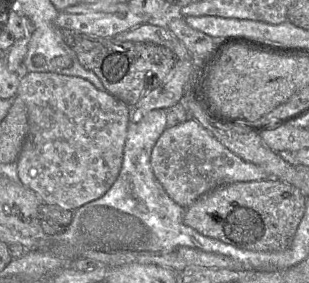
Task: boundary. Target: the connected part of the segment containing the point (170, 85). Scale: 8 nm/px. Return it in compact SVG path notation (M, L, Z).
M178 60L167 78L130 107L130 122L137 123L150 111L167 109L183 101L184 87L193 74L192 60Z

